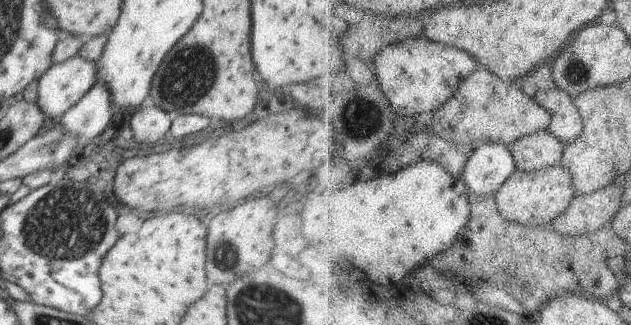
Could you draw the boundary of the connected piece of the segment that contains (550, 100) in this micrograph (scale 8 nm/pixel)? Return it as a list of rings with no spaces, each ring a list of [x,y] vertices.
[[[559,87],[543,90],[535,100],[554,115],[549,129],[551,133],[567,144],[572,144],[581,137],[586,128],[585,120],[570,91]]]

